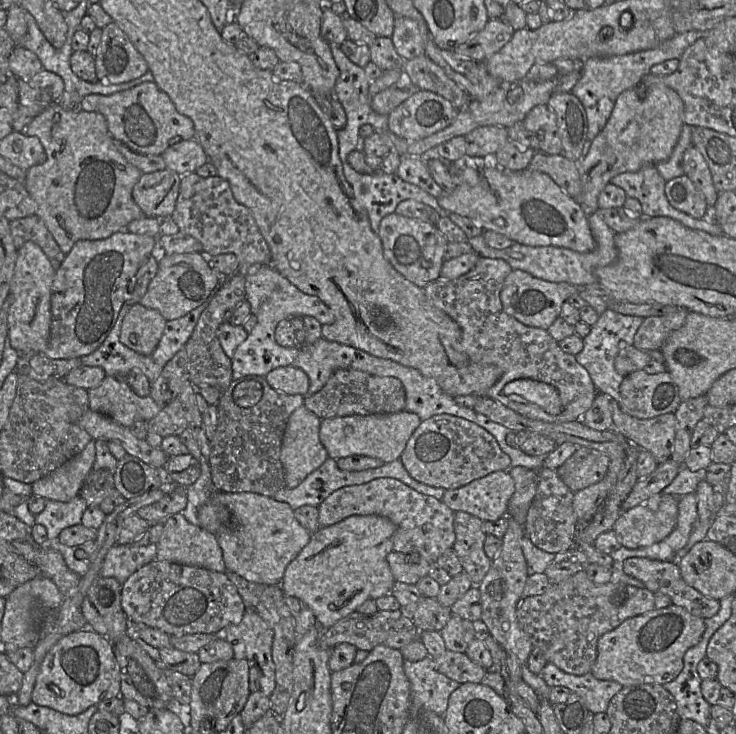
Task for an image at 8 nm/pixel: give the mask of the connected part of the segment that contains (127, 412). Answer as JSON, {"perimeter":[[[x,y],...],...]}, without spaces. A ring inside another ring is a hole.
{"perimeter":[[[110,376],[88,390],[88,398],[90,410],[107,415],[128,428],[138,420],[148,422],[163,407],[149,396],[139,397],[126,381]]]}

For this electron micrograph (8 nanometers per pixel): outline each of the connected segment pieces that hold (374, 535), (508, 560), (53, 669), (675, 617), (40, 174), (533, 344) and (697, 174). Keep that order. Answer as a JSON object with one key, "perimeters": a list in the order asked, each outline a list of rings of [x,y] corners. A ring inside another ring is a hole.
{"perimeters":[[[[353,515],[311,535],[308,544],[285,569],[279,584],[284,595],[298,598],[314,613],[316,621],[323,628],[334,625],[338,620],[357,611],[366,600],[392,595],[395,579],[387,562],[387,555],[393,551],[392,537],[395,524],[379,515]]],[[[508,516],[508,527],[501,538],[502,547],[492,560],[491,567],[478,585],[481,593],[482,614],[480,631],[490,634],[507,654],[513,654],[521,665],[527,665],[533,645],[529,635],[520,627],[516,609],[523,597],[523,590],[528,578],[527,563],[521,548],[524,529],[515,519]]],[[[82,630],[57,641],[46,654],[32,691],[32,702],[67,715],[78,715],[106,699],[120,697],[120,671],[110,640],[97,632]]],[[[675,605],[628,618],[599,638],[597,659],[590,673],[599,680],[615,681],[623,687],[669,683],[682,671],[684,654],[700,642],[705,628],[703,618]]],[[[53,103],[34,116],[23,133],[37,137],[46,153],[44,163],[34,165],[26,171],[24,184],[36,202],[36,215],[42,219],[65,255],[77,241],[106,239],[116,232],[126,230],[133,220],[145,217],[132,197],[133,188],[142,172],[115,148],[104,115],[84,110],[67,111]]],[[[480,257],[468,273],[452,280],[439,278],[426,285],[423,290],[434,306],[460,326],[462,346],[471,361],[481,365],[494,365],[501,370],[502,375],[488,391],[488,398],[533,420],[549,423],[580,421],[580,417],[591,407],[598,390],[588,371],[577,362],[574,355],[564,352],[547,330],[527,326],[505,312],[500,293],[512,271],[511,266],[503,259]],[[522,378],[553,386],[560,396],[560,414],[551,415],[519,395],[503,394],[503,387],[508,382]]],[[[692,144],[684,152],[682,166],[686,176],[694,183],[712,208],[718,200],[718,192],[712,182],[711,172],[701,152]]]]}

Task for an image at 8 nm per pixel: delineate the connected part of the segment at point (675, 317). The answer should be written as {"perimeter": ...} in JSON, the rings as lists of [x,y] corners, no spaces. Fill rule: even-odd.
{"perimeter":[[[680,308],[670,314],[644,318],[634,336],[633,346],[642,351],[660,350],[668,336],[684,325],[688,312]]]}

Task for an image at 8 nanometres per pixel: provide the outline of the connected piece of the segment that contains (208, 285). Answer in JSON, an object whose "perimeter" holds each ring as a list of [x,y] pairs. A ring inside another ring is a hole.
{"perimeter":[[[158,253],[157,273],[139,303],[157,310],[166,320],[175,320],[203,304],[220,286],[222,279],[223,276],[210,266],[203,253]]]}

